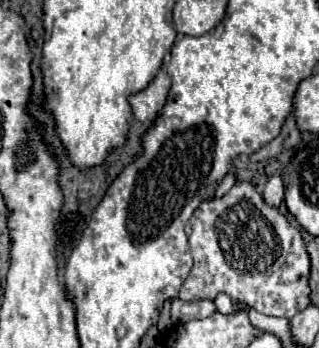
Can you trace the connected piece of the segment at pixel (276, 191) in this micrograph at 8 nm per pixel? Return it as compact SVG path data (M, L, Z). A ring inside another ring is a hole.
M273 175L267 179L263 189L263 199L267 205L273 205L273 207L279 207L283 203L283 181L279 175Z

